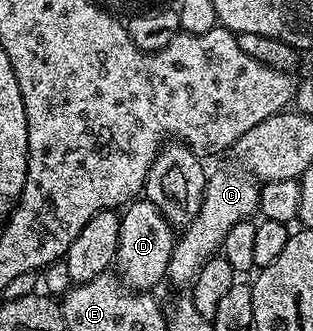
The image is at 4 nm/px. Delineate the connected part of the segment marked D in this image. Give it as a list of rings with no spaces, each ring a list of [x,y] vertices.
[[[134,200],[120,211],[121,227],[119,228],[119,248],[115,263],[116,273],[122,283],[130,290],[142,292],[156,291],[156,286],[166,281],[169,272],[169,261],[175,241],[174,227],[147,200]]]

